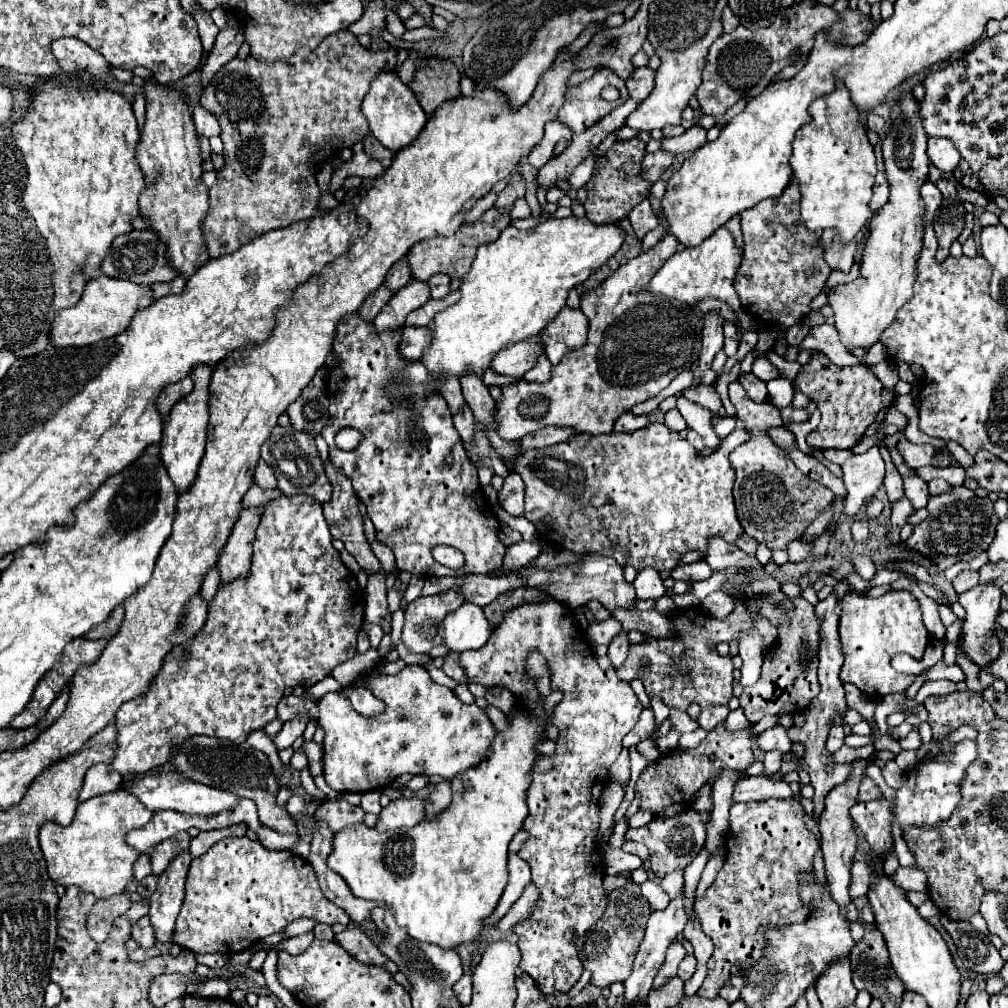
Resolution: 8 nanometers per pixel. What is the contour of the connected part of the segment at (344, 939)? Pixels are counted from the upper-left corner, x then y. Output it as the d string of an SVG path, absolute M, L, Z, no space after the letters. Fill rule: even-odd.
M349 925L343 933L335 935L335 941L337 941L351 957L355 957L355 959L361 959L363 953L369 953L369 957L371 957L373 963L377 963L377 965L383 965L385 961L389 961L389 959L375 947L375 943L373 943L365 933L361 933L357 927L351 927L351 925Z

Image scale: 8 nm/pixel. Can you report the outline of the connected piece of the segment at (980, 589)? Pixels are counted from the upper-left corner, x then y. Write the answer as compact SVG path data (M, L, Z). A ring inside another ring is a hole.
M975 585L973 589L959 595L959 603L967 611L963 623L963 651L967 657L983 667L999 657L999 639L993 635L995 617L999 615L1001 587L997 585Z

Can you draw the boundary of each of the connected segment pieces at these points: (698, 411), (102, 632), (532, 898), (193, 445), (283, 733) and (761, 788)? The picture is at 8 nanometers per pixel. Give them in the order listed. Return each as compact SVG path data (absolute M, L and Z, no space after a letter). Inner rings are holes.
M685 397L677 399L677 409L681 411L687 425L701 435L707 449L715 449L719 445L719 437L715 435L715 431L711 427L711 421L709 421L711 415L713 415L709 409L703 409L703 407L699 407L697 403L691 403Z
M117 607L113 611L113 615L109 615L109 619L97 627L91 627L85 637L87 639L111 639L113 635L117 635L119 627L121 627L121 621L123 621L123 607Z
M529 883L529 885L525 887L523 895L521 895L521 897L515 901L515 905L509 909L509 913L497 923L497 929L507 931L509 927L513 927L515 923L519 923L521 919L527 919L529 913L533 911L535 903L537 903L537 897L539 897L537 891L539 891L537 885L535 885L535 883Z
M197 365L191 371L191 377L195 379L195 389L181 399L171 415L169 421L163 429L163 437L161 437L161 461L171 477L171 481L177 487L177 493L183 495L189 491L193 479L197 477L197 469L199 463L203 459L203 451L205 451L205 437L207 437L207 419L209 419L209 381L211 381L211 367L209 365Z
M301 713L301 715L295 715L291 721L285 721L283 723L283 729L279 731L279 735L275 737L275 745L277 749L287 749L291 747L291 743L303 735L305 731L305 725L309 723L309 715L307 713Z
M747 777L735 785L733 801L767 801L767 799L793 799L793 793L785 781L773 781L771 777Z

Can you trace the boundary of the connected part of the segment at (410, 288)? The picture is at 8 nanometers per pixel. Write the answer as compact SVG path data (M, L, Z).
M411 281L409 285L401 287L389 303L381 309L381 313L375 317L373 327L375 331L387 331L387 329L399 329L405 323L405 317L425 305L429 301L427 285L421 281Z

